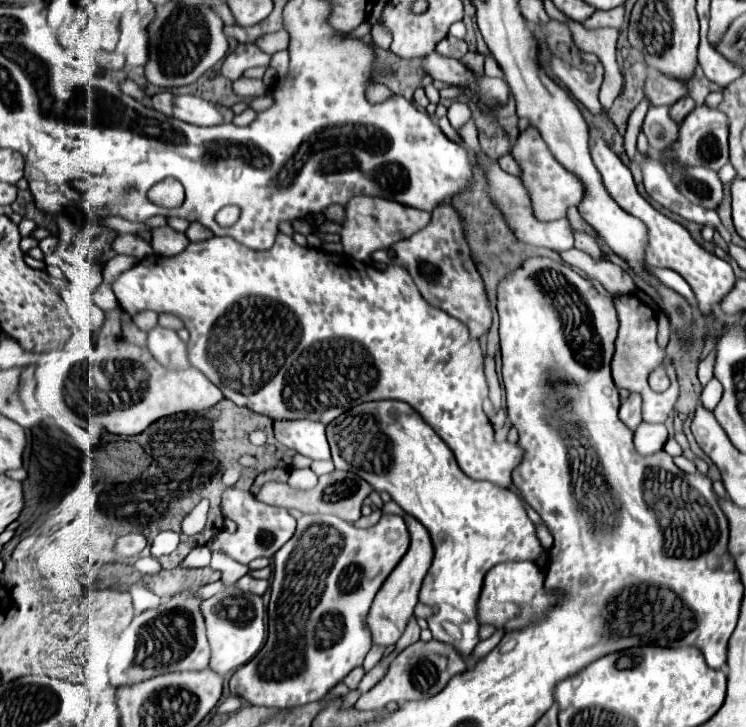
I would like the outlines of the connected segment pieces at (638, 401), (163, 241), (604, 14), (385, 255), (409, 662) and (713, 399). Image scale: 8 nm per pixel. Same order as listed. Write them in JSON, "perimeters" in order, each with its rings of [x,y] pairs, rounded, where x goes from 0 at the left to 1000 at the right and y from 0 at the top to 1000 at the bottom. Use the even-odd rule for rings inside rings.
{"perimeters":[[[[847,539],[842,545],[842,550],[831,558],[831,578],[839,580],[839,586],[847,591],[855,589],[855,583],[861,580],[861,547],[858,547],[858,542]]],[[[228,311],[206,314],[204,316],[204,341],[214,352],[236,352],[241,349],[255,330],[247,319],[236,319]]],[[[828,8],[828,11],[820,11],[820,14],[799,14],[791,25],[786,25],[777,33],[788,41],[810,39],[810,36],[820,36],[820,39],[831,41],[834,28],[836,28],[836,8]]],[[[592,278],[587,281],[587,286],[579,289],[579,303],[571,314],[566,314],[555,325],[523,341],[504,344],[499,349],[499,358],[542,366],[550,374],[558,396],[566,402],[566,410],[576,421],[590,424],[598,432],[622,443],[627,448],[630,465],[641,468],[649,457],[654,457],[657,443],[660,443],[660,429],[654,424],[649,391],[630,355],[630,344],[619,322],[614,292],[609,289],[603,278]]],[[[560,880],[558,886],[550,886],[542,891],[528,911],[520,916],[520,924],[515,933],[491,955],[485,955],[477,966],[480,977],[515,977],[520,966],[547,966],[547,963],[568,963],[576,957],[584,957],[587,952],[595,949],[601,935],[611,927],[619,927],[625,922],[622,905],[611,897],[609,889],[576,880],[566,883]]],[[[954,520],[954,523],[944,531],[944,536],[941,536],[941,542],[938,542],[938,553],[941,553],[949,564],[957,564],[960,556],[965,553],[965,547],[968,547],[968,528],[965,528],[960,520]]]]}

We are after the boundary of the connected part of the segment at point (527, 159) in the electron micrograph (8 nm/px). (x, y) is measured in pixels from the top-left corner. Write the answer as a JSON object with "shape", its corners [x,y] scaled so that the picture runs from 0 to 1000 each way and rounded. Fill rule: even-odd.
{"shape":[[[708,173],[705,182],[700,182],[694,187],[694,201],[692,206],[686,206],[686,217],[694,223],[697,228],[697,248],[710,270],[710,281],[713,281],[713,292],[718,297],[718,303],[724,305],[740,305],[748,300],[759,297],[759,289],[764,283],[772,283],[780,275],[780,253],[775,245],[769,245],[769,239],[759,237],[737,212],[737,206],[732,204],[732,195],[721,187],[721,179]]]}

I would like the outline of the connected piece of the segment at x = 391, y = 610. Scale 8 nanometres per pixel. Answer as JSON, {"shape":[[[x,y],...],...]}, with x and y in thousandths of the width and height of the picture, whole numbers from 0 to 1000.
{"shape":[[[523,688],[520,693],[515,693],[512,702],[517,707],[534,707],[534,710],[539,710],[542,718],[544,718],[544,726],[550,732],[550,754],[547,754],[547,759],[542,762],[542,768],[534,773],[534,779],[525,784],[525,790],[512,803],[509,814],[504,817],[504,823],[499,828],[496,845],[493,845],[493,861],[499,867],[501,886],[525,889],[525,886],[534,883],[534,878],[539,875],[547,853],[555,845],[555,834],[560,828],[560,814],[563,814],[566,798],[568,798],[568,792],[571,792],[571,787],[574,787],[574,781],[579,776],[579,768],[582,768],[582,754],[579,754],[579,743],[576,743],[574,729],[558,713],[552,713],[550,707],[544,707],[531,691]]]}

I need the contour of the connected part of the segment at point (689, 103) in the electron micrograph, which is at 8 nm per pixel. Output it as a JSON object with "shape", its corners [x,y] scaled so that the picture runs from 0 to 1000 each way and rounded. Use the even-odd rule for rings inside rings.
{"shape":[[[917,132],[917,135],[912,135],[906,143],[898,146],[898,162],[901,162],[906,171],[912,171],[912,168],[925,157],[928,149],[930,149],[930,138],[928,138],[925,132]]]}

